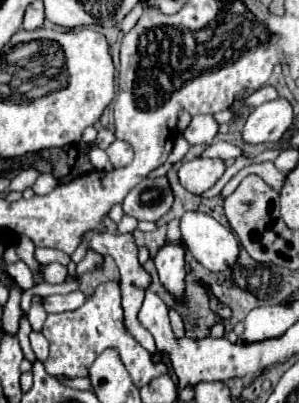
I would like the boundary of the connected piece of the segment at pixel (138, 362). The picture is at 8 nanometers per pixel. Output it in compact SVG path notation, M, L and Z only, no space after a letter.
M116 281L102 283L88 297L88 301L82 307L78 307L76 311L50 313L48 319L44 321L42 333L50 343L50 355L42 365L54 377L60 377L60 375L70 377L70 379L88 377L88 369L90 369L92 361L102 351L106 351L108 347L118 351L118 355L120 355L122 363L126 365L126 369L128 369L128 373L130 373L136 387L144 387L152 379L168 373L168 365L162 359L154 361L152 353L148 353L130 335L130 331L124 327L124 311L122 311L122 305L120 305L120 293L118 293L118 283Z

